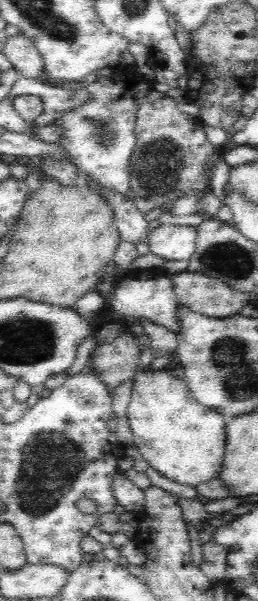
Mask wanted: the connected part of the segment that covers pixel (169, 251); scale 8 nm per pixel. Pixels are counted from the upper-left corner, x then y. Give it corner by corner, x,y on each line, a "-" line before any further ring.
160,224
149,233
149,248
167,261
189,261
196,251
197,237
194,226

